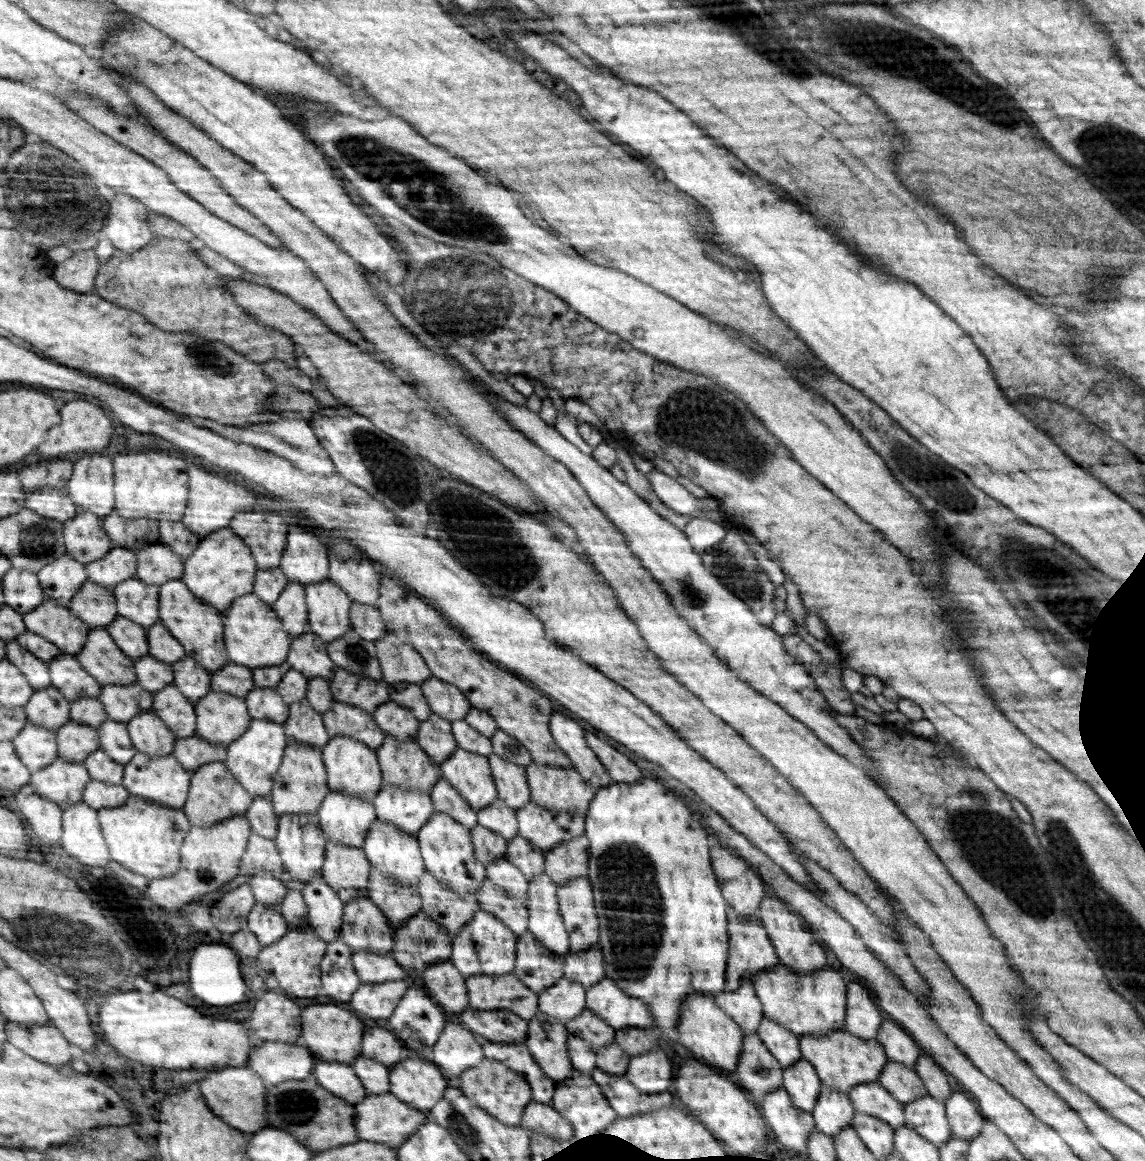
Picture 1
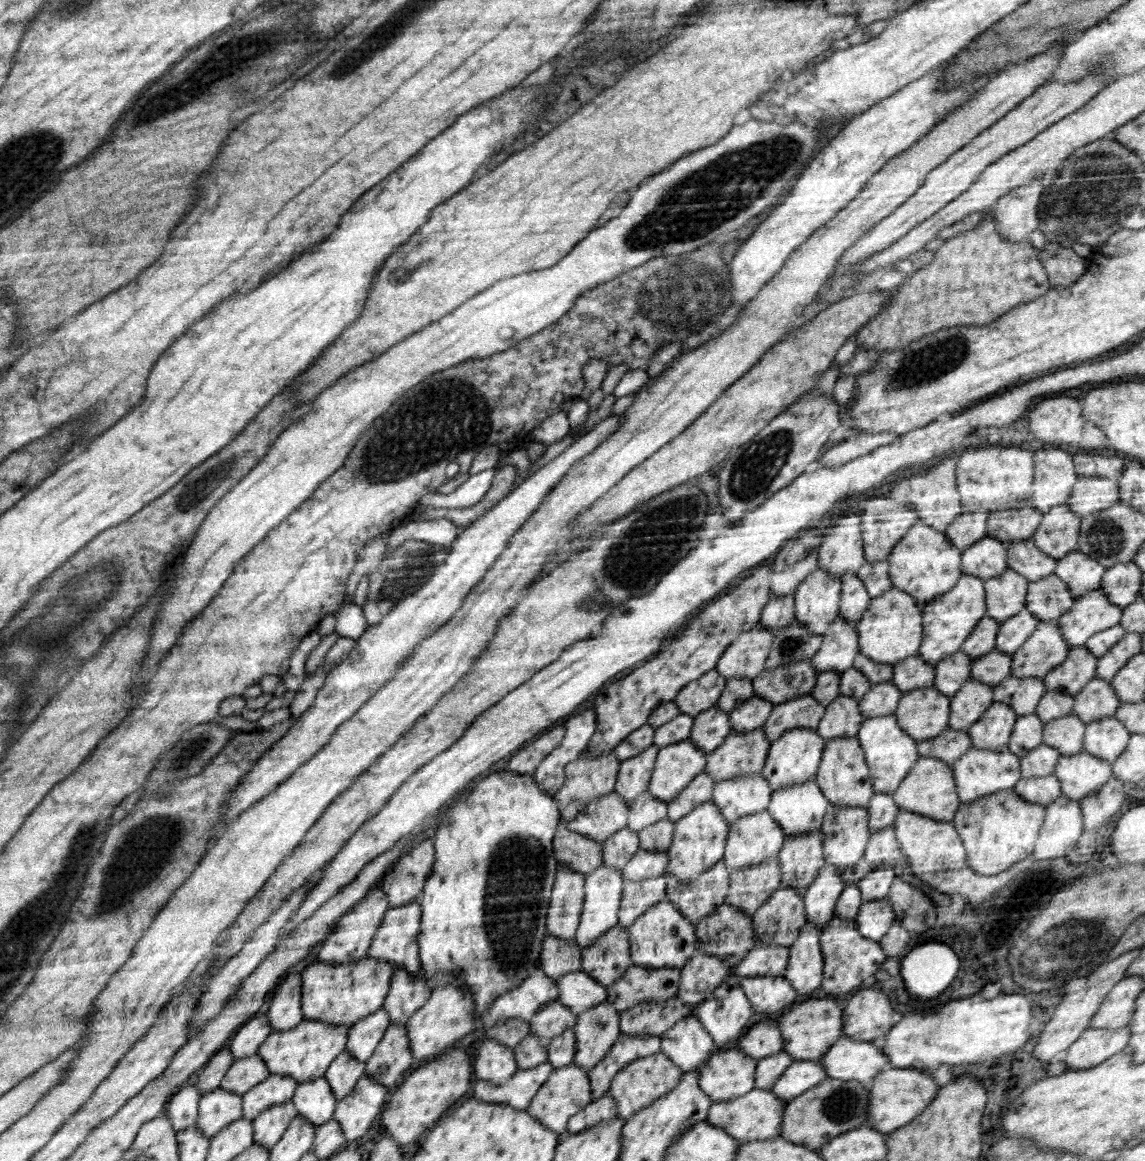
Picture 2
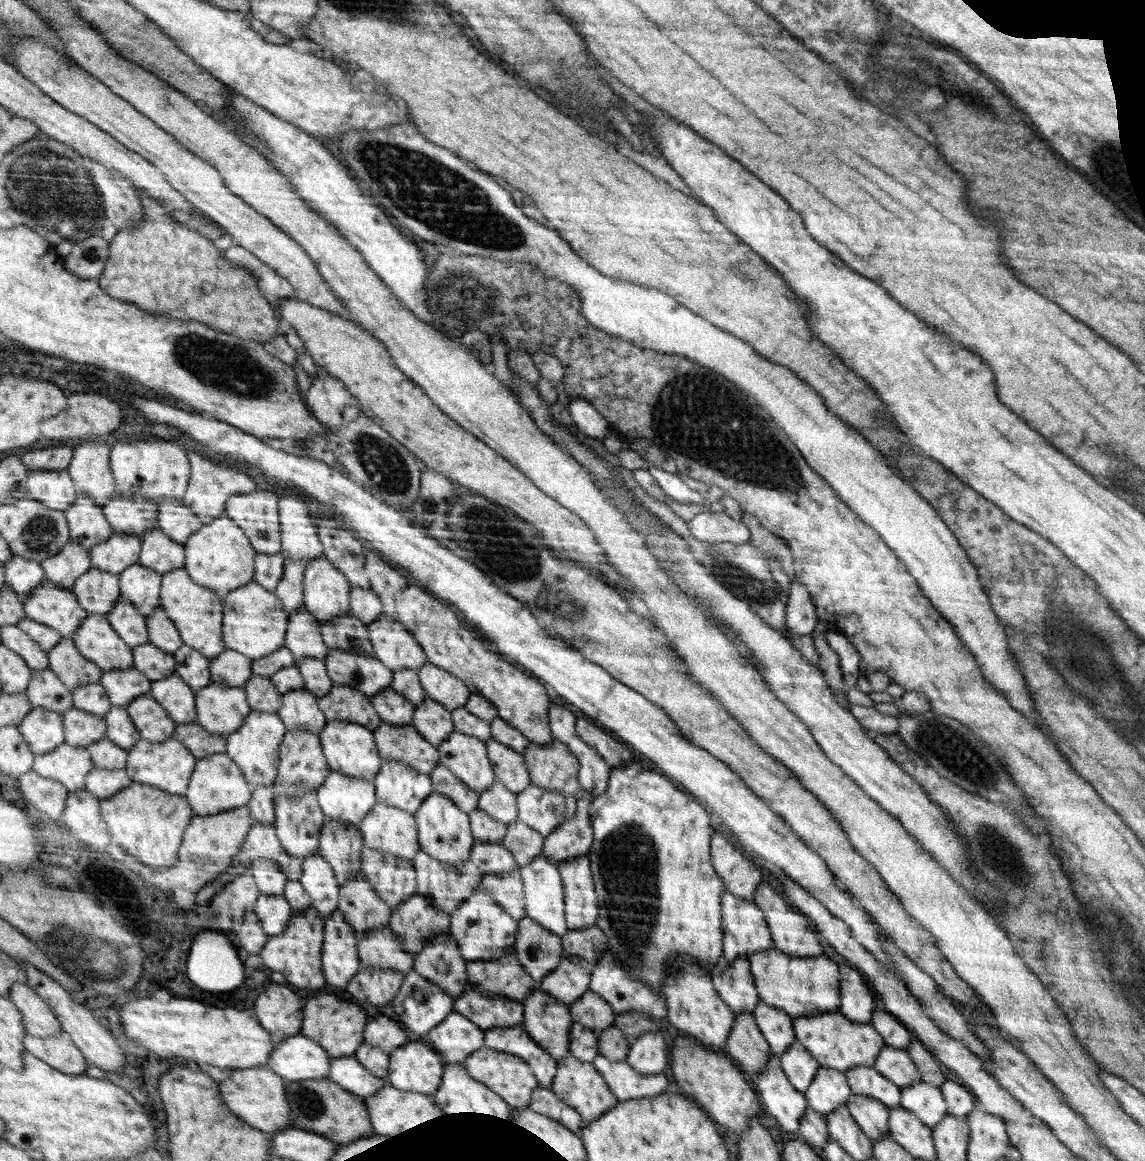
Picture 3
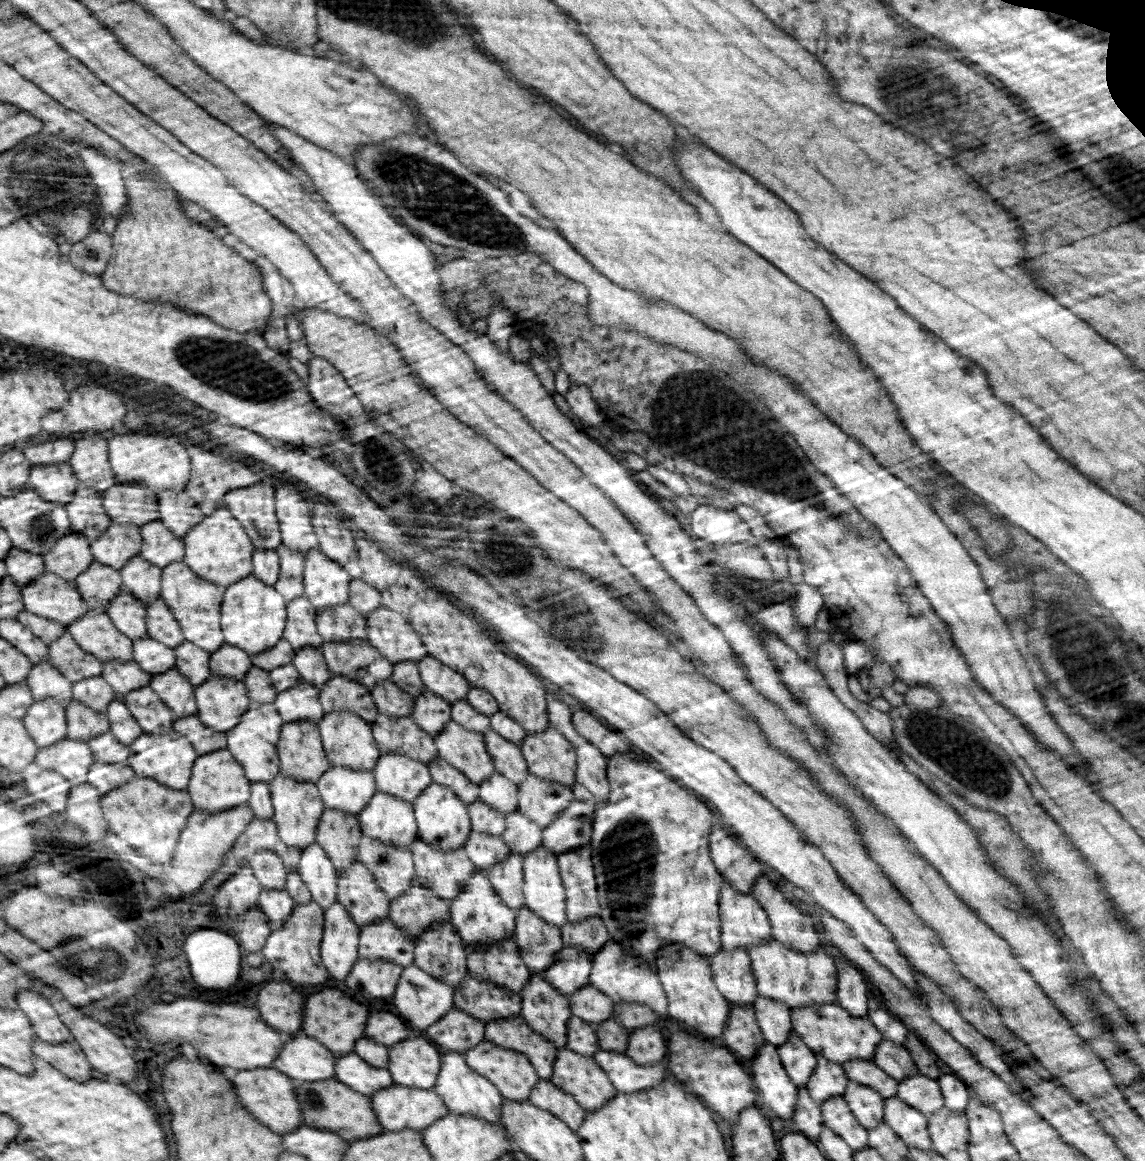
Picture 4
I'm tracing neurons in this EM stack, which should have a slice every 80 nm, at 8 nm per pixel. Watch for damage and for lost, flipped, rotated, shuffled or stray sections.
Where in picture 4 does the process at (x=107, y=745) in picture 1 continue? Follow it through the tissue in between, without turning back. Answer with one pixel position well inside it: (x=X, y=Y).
(x=124, y=727)

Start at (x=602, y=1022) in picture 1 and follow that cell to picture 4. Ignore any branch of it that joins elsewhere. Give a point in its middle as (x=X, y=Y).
(x=588, y=1003)

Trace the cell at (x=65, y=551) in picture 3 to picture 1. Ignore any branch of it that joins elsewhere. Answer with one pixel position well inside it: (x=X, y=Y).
(x=61, y=581)

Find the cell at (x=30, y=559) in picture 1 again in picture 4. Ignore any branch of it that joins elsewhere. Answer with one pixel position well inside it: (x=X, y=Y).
(x=36, y=526)

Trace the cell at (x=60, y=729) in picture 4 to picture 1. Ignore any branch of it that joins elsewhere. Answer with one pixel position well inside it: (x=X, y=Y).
(x=39, y=749)

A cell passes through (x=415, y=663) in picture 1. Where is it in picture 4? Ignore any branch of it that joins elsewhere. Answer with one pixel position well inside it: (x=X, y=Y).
(x=388, y=630)

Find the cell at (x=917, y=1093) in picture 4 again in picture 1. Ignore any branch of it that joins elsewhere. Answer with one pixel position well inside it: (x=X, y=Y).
(x=927, y=1116)

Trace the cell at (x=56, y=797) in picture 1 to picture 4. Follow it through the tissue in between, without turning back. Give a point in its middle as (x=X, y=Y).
(x=73, y=758)

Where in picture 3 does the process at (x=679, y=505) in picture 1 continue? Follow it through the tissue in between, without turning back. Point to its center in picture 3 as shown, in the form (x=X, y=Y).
(x=671, y=483)

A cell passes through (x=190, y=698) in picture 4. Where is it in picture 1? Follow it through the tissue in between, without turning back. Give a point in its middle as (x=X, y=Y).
(x=172, y=706)

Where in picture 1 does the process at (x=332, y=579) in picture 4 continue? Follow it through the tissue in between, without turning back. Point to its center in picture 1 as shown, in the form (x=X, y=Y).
(x=328, y=607)

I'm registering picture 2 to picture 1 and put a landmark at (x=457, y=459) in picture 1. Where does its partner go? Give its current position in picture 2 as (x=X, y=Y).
(x=687, y=459)

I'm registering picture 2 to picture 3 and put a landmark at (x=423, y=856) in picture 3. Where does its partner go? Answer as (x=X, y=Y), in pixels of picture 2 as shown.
(x=721, y=856)

